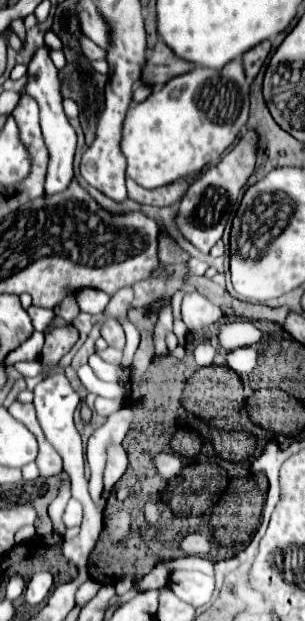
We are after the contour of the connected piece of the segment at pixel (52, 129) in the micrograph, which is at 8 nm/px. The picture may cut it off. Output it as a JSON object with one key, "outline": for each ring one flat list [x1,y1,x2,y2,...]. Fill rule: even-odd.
{"outline":[[38,46,32,62,28,64,28,74,30,80,26,84,26,88,22,90,22,94,28,94,32,98,36,98,36,102,40,104,40,124,42,124,42,134,44,134,44,142,48,146,50,152,50,164,48,164,48,176,46,176,46,194,58,194,64,192,70,182,72,182,72,162,74,162,74,150,76,150,76,132,70,126,64,110,62,110,62,94,60,94,60,82,58,82,58,70,50,60,48,48,46,46]]}

